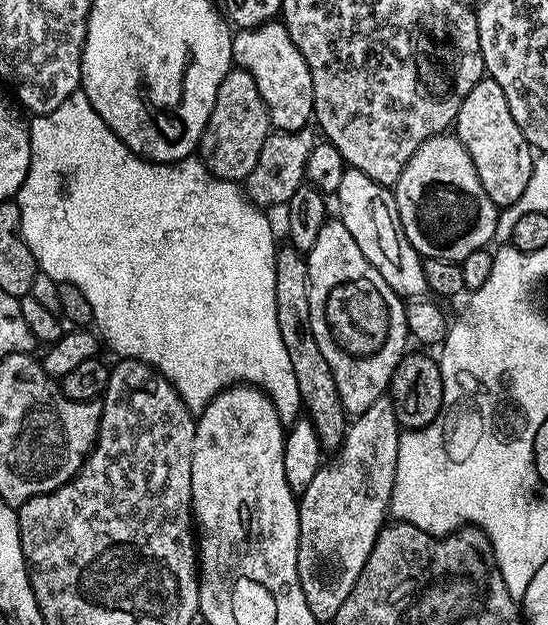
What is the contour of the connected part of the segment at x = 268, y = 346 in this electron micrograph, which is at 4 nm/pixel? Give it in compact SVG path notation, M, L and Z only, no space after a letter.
M81 89L75 91L73 95L69 95L64 101L60 101L60 105L56 105L56 109L52 109L52 113L34 115L29 120L28 126L30 128L30 164L28 165L28 173L24 177L24 185L20 185L16 196L16 202L20 209L20 225L24 233L24 241L28 241L28 249L32 249L32 257L36 257L38 270L41 274L52 277L58 284L67 283L68 285L76 285L76 289L80 289L80 293L84 293L84 297L88 300L88 305L92 305L93 326L96 328L101 342L105 346L107 343L115 351L115 356L123 359L139 359L147 363L150 367L155 367L174 386L176 393L180 393L180 397L189 411L201 413L227 387L249 385L251 387L260 387L265 391L266 396L274 402L276 413L281 417L283 424L289 425L295 419L299 418L300 408L302 407L300 389L296 385L296 373L292 373L292 361L288 357L288 349L284 349L284 340L280 338L280 325L276 325L276 269L274 268L276 242L274 243L274 227L270 224L269 217L266 216L269 214L263 208L251 203L250 198L246 196L245 190L235 180L221 179L210 174L205 165L202 164L201 158L191 157L189 159L181 159L178 163L154 163L150 159L140 158L132 149L128 149L123 145L120 137L116 137L116 133L112 133L112 129L102 120L100 113L96 113L96 109L92 109L92 101L88 101L86 92Z

